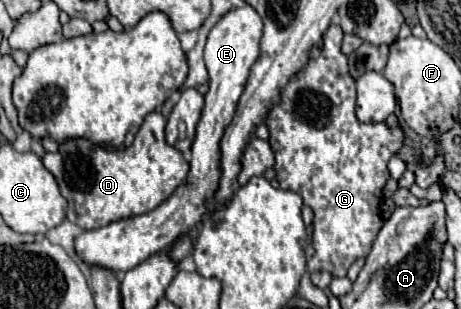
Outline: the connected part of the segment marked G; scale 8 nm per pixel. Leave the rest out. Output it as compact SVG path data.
M330 26L324 34L320 52L322 66L304 66L290 82L280 90L280 102L268 110L266 126L270 130L270 146L276 154L276 178L282 190L294 190L302 196L304 204L314 210L314 256L308 260L308 272L326 270L334 278L346 276L348 268L370 252L370 246L382 226L380 202L384 184L390 178L388 160L402 148L404 130L400 126L390 128L386 122L362 124L356 118L356 80L348 72L348 58L340 50L342 28Z

